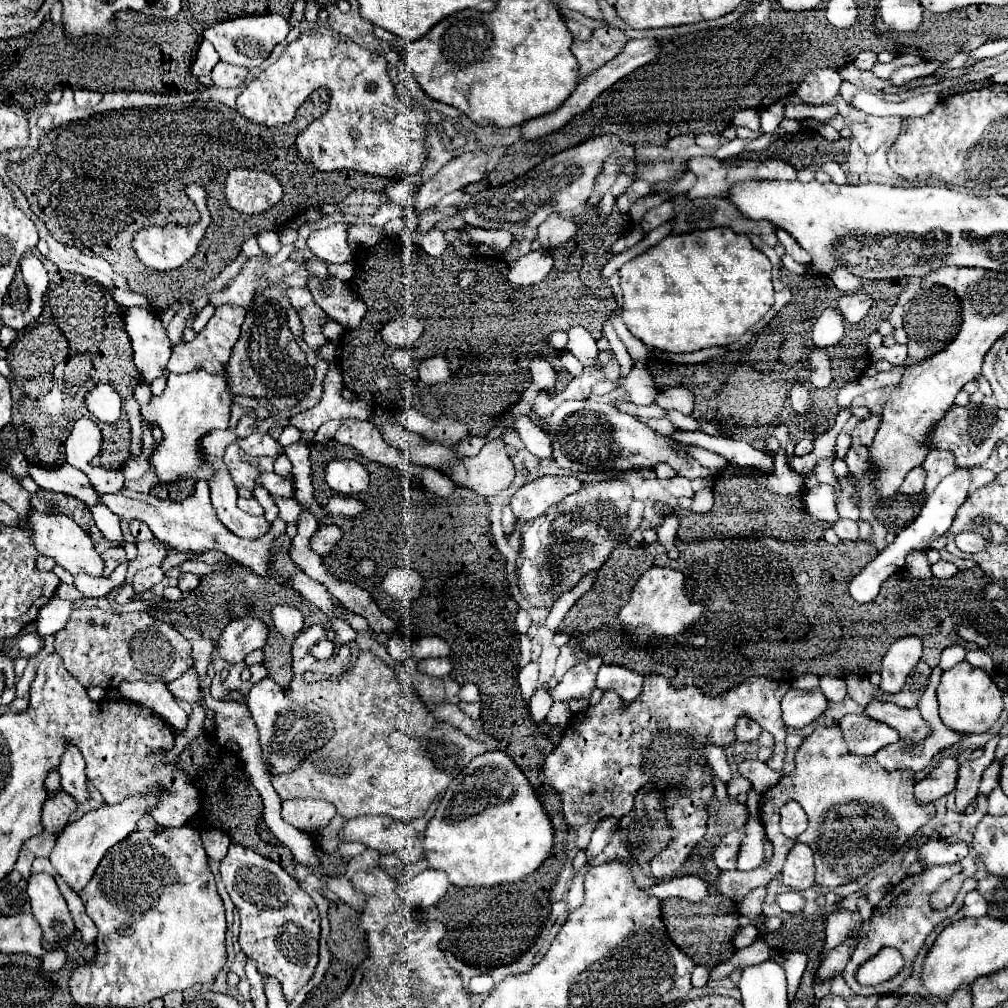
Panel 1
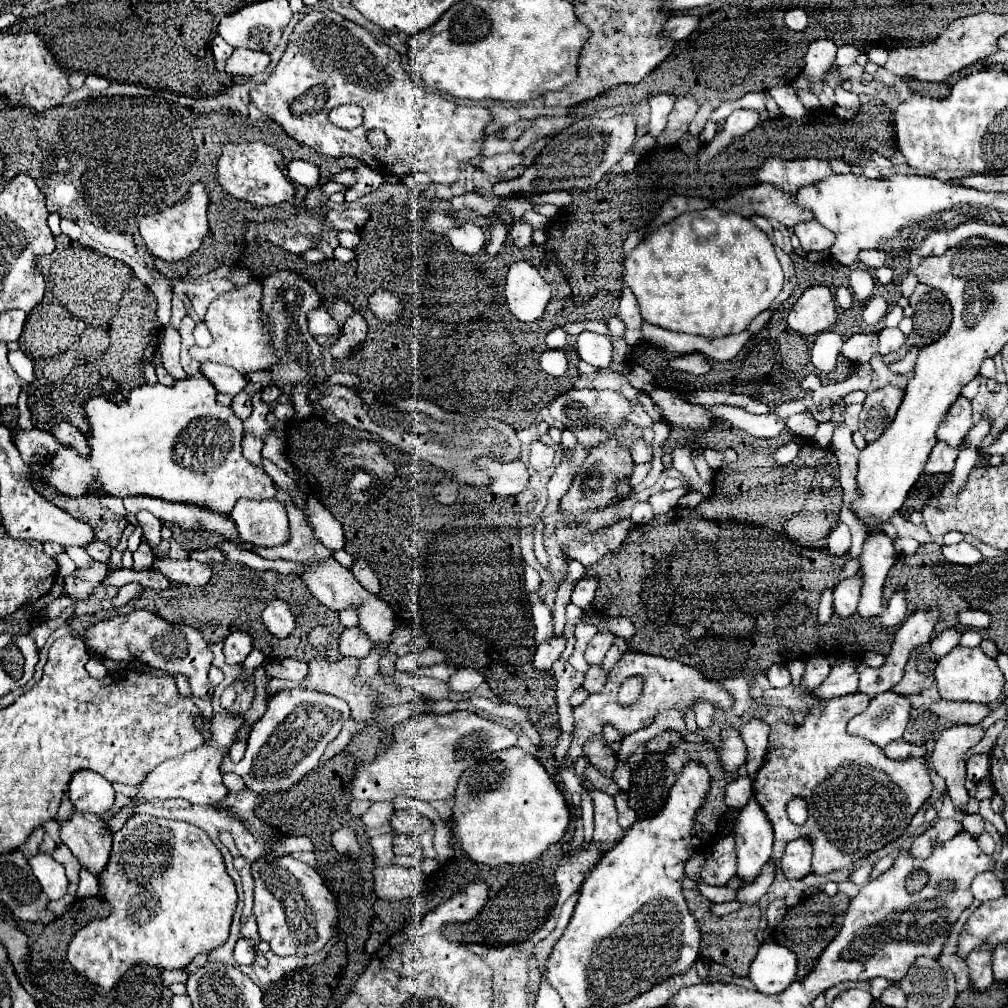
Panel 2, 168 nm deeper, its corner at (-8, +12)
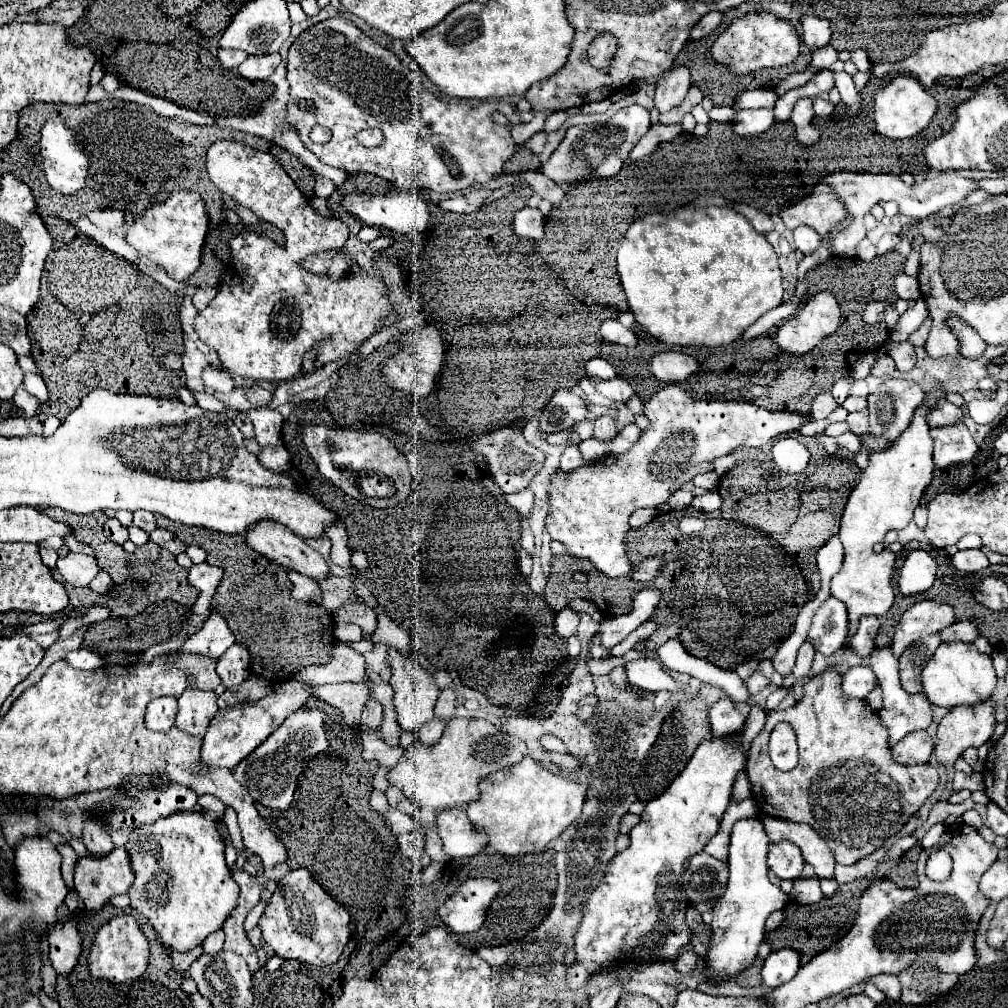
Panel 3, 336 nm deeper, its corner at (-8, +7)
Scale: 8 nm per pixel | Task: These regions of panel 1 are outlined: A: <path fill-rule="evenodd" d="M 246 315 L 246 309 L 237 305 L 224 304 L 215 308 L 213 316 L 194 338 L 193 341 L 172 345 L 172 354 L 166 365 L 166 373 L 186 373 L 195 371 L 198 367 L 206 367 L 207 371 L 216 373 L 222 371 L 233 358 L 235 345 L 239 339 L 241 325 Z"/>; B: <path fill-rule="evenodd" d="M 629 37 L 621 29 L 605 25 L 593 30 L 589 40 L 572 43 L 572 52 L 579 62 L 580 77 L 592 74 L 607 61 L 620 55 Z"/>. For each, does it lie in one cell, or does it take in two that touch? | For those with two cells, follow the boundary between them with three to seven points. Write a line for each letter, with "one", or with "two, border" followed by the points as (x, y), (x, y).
A: one
B: one

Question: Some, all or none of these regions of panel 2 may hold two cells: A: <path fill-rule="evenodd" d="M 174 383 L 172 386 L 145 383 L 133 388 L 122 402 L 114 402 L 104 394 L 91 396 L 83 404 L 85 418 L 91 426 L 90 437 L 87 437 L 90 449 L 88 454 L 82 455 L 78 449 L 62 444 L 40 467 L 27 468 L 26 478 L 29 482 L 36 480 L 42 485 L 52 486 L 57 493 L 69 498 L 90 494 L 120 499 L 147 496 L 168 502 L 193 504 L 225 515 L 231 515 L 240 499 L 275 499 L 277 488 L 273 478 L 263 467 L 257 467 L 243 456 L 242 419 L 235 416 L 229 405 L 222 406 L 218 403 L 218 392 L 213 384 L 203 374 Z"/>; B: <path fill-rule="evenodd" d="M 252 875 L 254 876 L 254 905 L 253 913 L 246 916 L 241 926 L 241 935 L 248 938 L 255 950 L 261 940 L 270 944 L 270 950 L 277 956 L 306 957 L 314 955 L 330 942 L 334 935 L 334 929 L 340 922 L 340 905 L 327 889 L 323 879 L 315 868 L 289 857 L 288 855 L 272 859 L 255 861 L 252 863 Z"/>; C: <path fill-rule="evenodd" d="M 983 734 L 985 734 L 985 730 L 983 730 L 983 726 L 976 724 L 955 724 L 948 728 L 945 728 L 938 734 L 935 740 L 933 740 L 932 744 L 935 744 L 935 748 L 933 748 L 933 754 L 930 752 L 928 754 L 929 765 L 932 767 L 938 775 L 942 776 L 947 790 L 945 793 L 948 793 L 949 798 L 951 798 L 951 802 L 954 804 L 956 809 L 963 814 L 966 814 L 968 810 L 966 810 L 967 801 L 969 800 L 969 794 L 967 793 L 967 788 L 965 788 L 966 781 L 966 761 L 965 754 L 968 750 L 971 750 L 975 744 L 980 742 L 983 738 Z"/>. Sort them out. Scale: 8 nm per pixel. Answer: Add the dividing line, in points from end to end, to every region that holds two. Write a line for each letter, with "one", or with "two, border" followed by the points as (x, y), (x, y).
A: one
B: two, border (253, 912), (257, 933), (261, 939)
C: one

